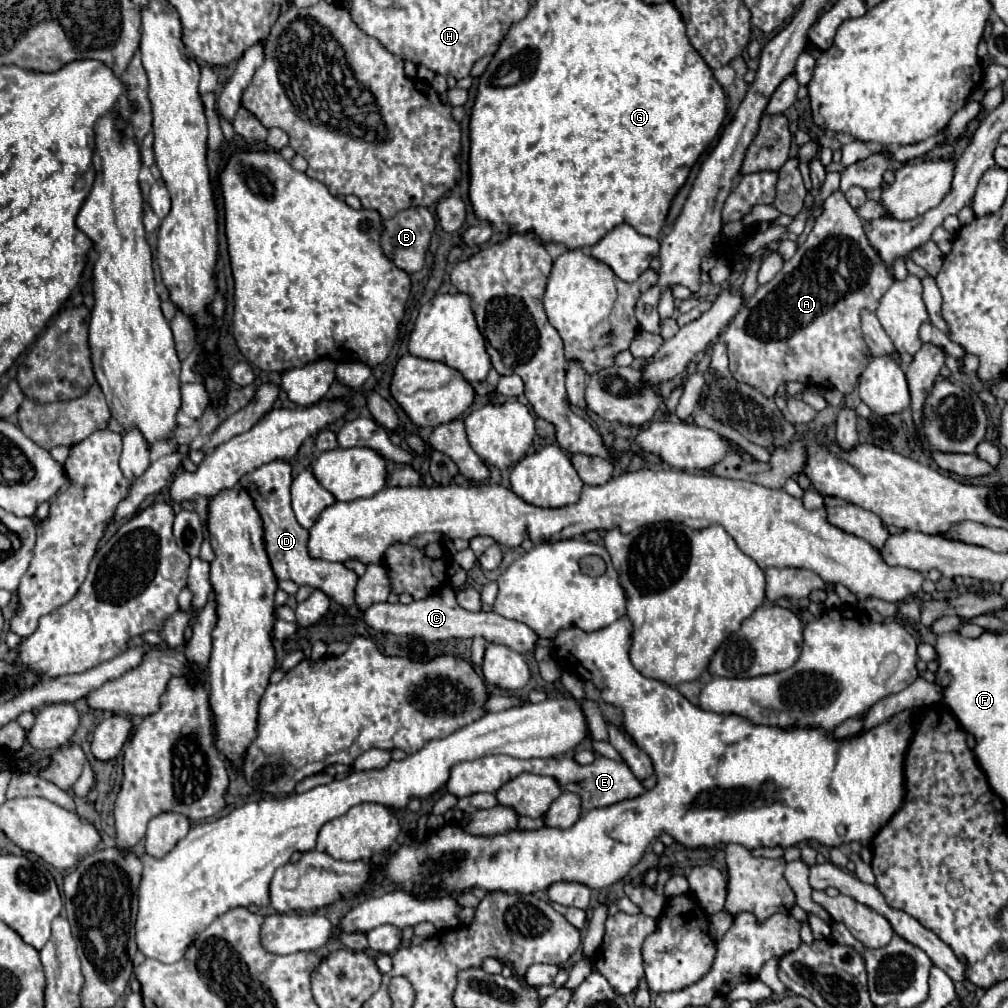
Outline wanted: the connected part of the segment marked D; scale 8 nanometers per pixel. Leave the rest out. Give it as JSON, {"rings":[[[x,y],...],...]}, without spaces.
{"rings":[[[284,461],[266,463],[256,471],[246,473],[238,483],[252,497],[256,511],[260,513],[260,519],[264,523],[266,553],[270,557],[270,565],[276,579],[292,579],[296,585],[310,585],[314,589],[320,589],[344,607],[354,605],[354,589],[358,583],[358,575],[344,563],[316,559],[310,557],[308,553],[308,531],[296,521],[294,511],[290,507],[290,485],[292,485],[290,465]]]}

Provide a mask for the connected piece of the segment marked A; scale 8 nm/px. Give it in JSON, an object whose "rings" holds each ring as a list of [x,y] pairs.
{"rings":[[[834,191],[824,201],[822,215],[816,219],[804,245],[798,247],[796,255],[784,263],[770,283],[756,289],[746,307],[734,317],[728,331],[720,337],[728,343],[732,377],[742,383],[752,383],[752,387],[766,397],[774,397],[778,385],[790,381],[826,389],[834,387],[848,395],[868,363],[864,357],[866,343],[860,335],[860,309],[868,307],[876,311],[876,303],[892,283],[894,277],[878,259],[878,253],[870,247],[864,235],[864,221],[850,207],[844,193]]]}

